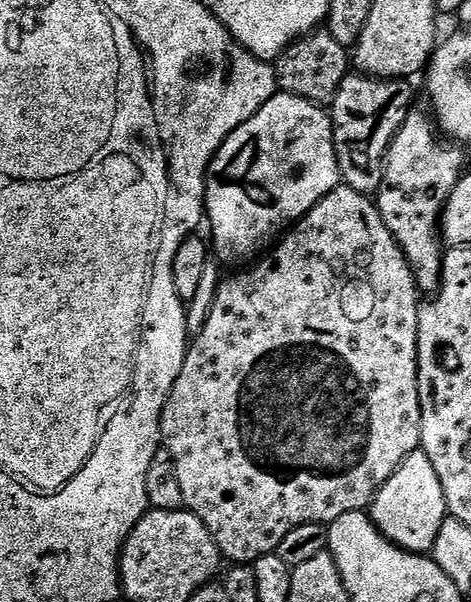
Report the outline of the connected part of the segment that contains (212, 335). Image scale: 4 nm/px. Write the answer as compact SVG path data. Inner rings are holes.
M338 186L334 190L330 190L330 194L326 194L326 198L319 200L301 220L297 220L291 228L283 233L282 239L267 255L240 271L244 270L245 272L240 272L237 276L230 277L229 280L228 277L221 279L220 288L216 291L214 298L214 306L210 306L210 318L206 318L206 326L202 326L202 330L195 333L194 339L189 343L186 362L182 362L182 374L178 374L178 382L174 382L174 390L170 390L160 427L163 447L174 458L174 466L178 470L178 483L182 486L184 508L193 512L198 518L202 518L202 522L212 531L212 536L216 539L221 557L225 561L232 560L228 562L233 565L253 565L258 558L273 555L277 546L282 542L282 538L286 538L286 534L290 534L290 530L294 530L294 526L306 526L310 522L330 525L338 518L342 518L342 514L365 511L371 505L381 486L390 478L390 474L394 474L394 470L398 470L398 466L402 466L402 462L411 452L420 448L420 431L422 430L422 406L418 394L418 326L420 325L422 293L416 286L414 274L394 238L394 234L390 234L386 222L382 222L382 214L376 209L376 201L371 195L347 186Z

